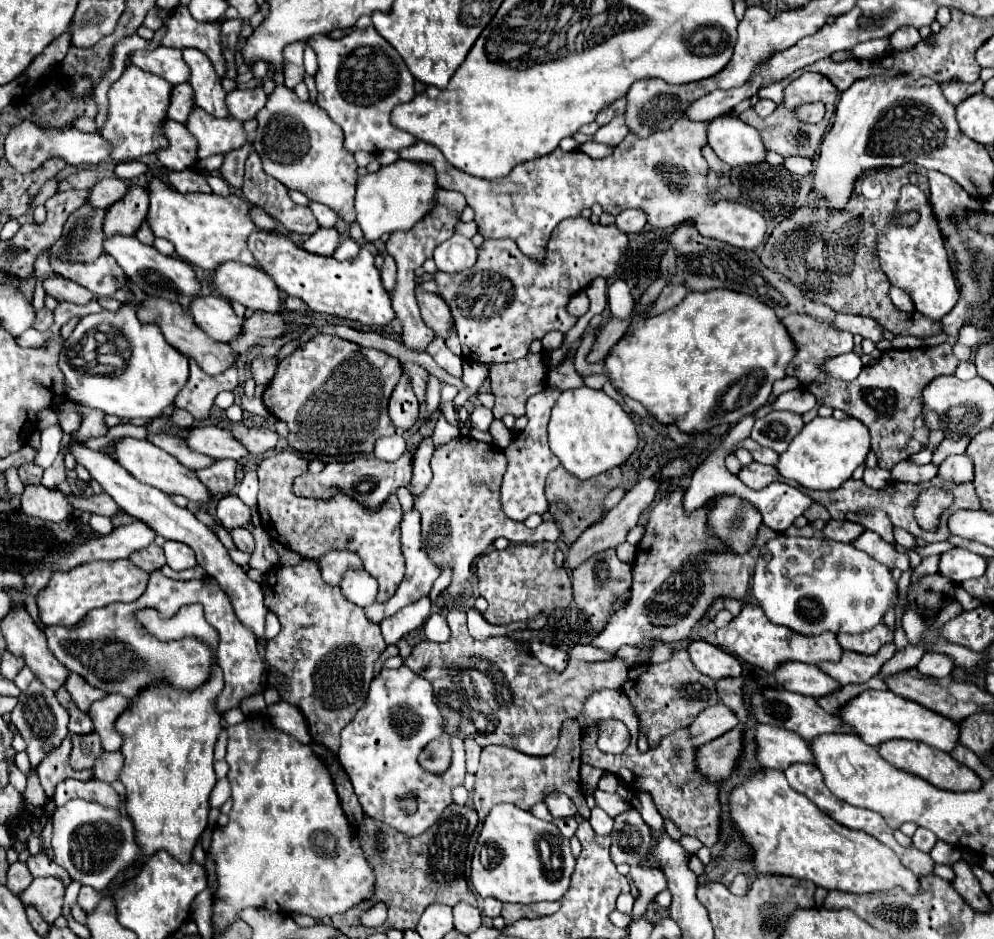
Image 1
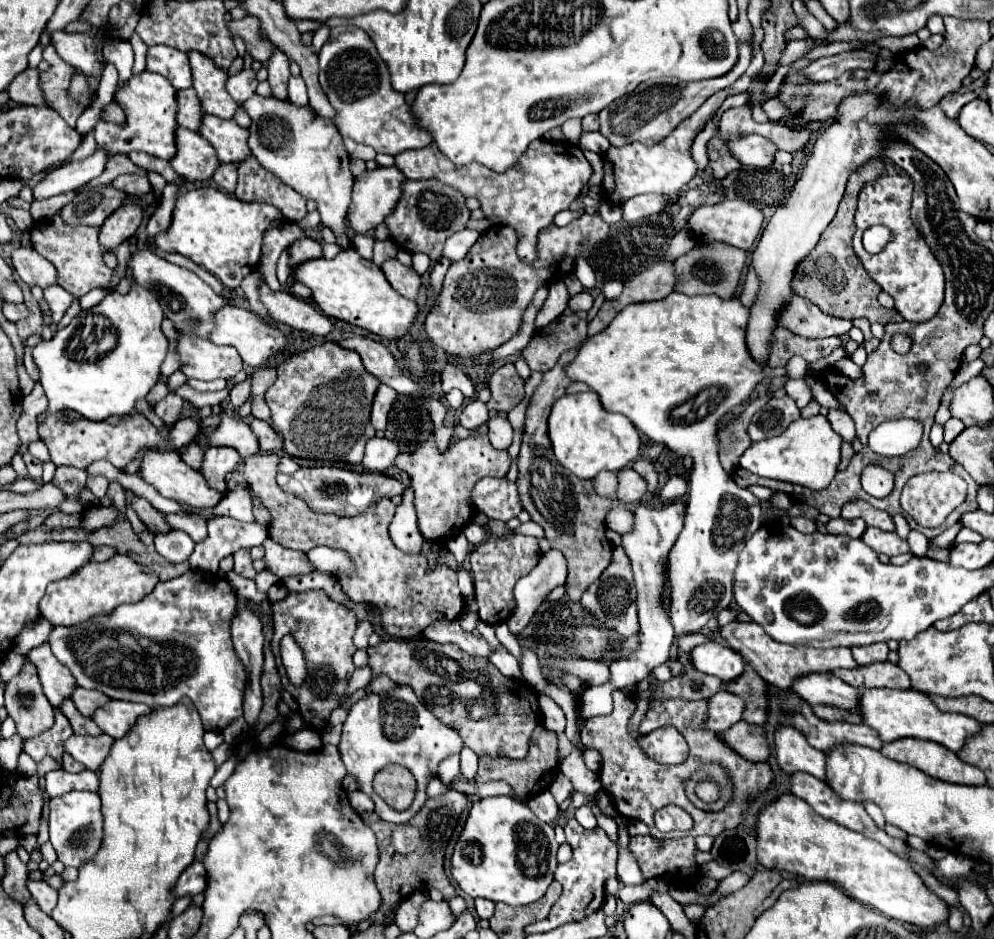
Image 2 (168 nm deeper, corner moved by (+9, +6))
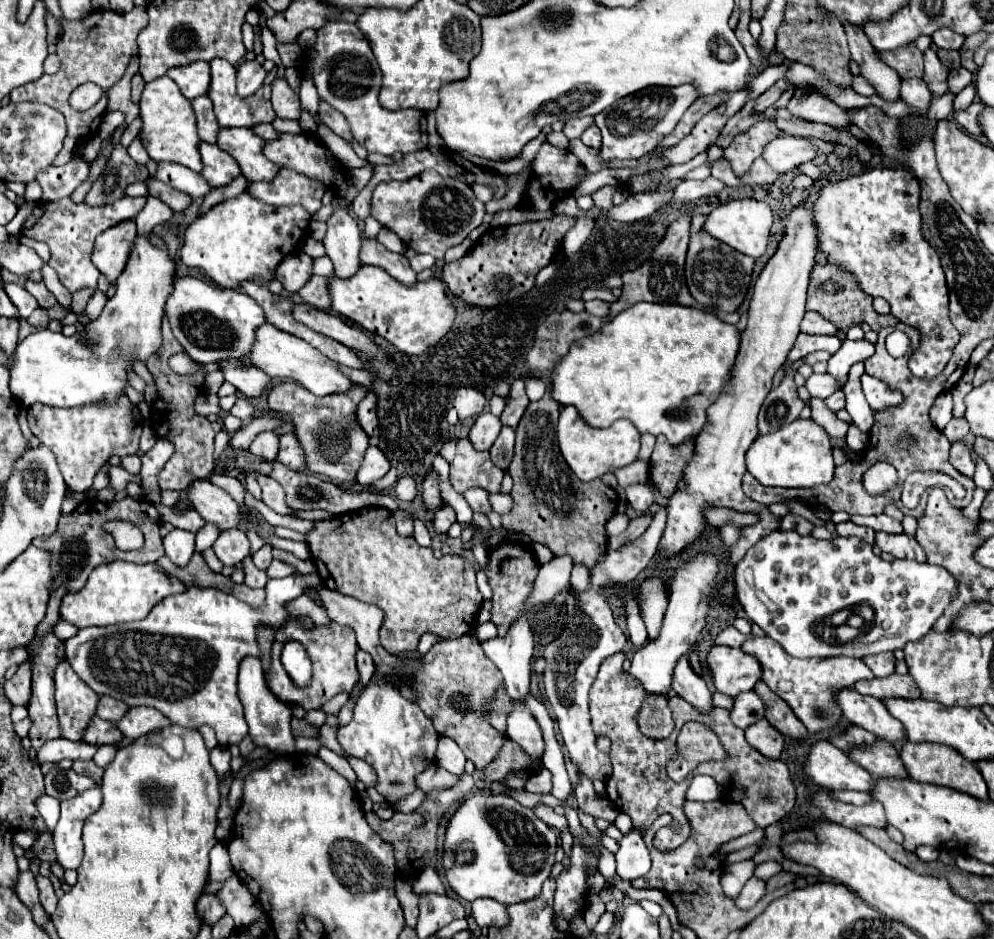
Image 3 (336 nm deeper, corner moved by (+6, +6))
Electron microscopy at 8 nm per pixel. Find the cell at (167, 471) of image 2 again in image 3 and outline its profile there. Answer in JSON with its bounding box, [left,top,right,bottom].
[189,480,241,532]

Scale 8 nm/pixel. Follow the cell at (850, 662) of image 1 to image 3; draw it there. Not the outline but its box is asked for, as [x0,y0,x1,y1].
[855,674,921,700]

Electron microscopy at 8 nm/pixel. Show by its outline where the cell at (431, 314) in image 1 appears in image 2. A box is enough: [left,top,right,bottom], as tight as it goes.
[382,258,422,300]

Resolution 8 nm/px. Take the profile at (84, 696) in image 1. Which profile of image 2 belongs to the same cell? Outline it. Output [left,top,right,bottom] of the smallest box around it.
[72,686,108,716]

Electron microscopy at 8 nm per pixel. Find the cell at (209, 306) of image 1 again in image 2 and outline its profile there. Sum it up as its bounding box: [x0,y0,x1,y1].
[210,306,288,366]

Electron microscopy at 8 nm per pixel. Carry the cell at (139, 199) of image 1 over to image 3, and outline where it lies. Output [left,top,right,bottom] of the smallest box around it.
[91,220,137,284]

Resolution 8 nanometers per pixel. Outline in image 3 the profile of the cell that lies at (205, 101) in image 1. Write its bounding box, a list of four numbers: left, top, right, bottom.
[209,60,275,128]

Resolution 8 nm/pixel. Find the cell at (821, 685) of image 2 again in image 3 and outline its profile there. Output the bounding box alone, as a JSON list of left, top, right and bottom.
[837,690,907,748]

